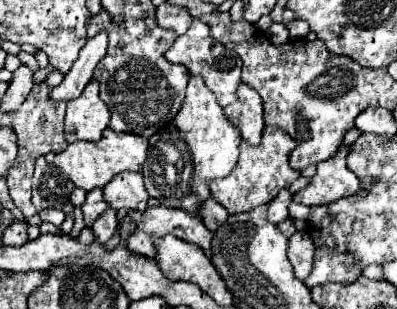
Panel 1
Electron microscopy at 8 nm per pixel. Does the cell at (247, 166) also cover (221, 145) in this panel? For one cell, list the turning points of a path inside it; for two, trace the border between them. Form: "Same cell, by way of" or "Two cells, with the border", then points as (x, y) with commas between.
Two cells, with the border (210, 197), (208, 183), (211, 182), (211, 180), (221, 179), (225, 176), (228, 176), (233, 171), (233, 168), (235, 168), (240, 154)

